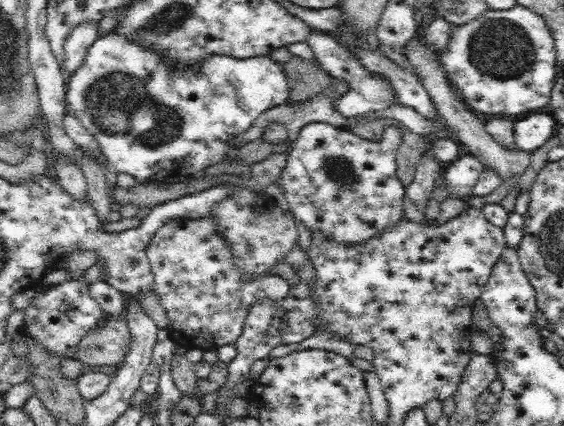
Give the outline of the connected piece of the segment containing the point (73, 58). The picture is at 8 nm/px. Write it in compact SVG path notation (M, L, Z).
M83 21L69 33L64 44L65 60L61 64L67 78L81 66L89 47L99 38L97 35L98 23L97 21L92 23Z

